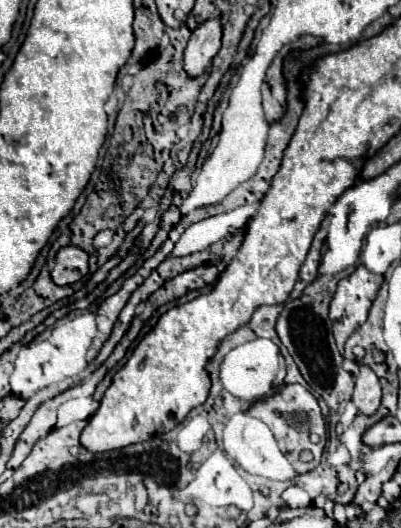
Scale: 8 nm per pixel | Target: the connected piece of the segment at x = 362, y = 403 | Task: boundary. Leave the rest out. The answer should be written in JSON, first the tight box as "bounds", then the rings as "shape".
{"bounds":[352,366,382,416],"shape":[[[360,366],[352,402],[362,414],[372,416],[380,408],[380,400],[382,400],[382,390],[380,390],[378,376],[368,366]]]}

